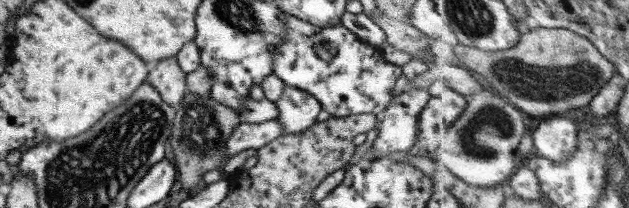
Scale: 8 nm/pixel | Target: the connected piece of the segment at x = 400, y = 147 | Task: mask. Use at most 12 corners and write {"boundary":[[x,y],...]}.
{"boundary":[[407,88],[378,116],[371,144],[377,160],[406,152],[417,118],[431,96]]}

